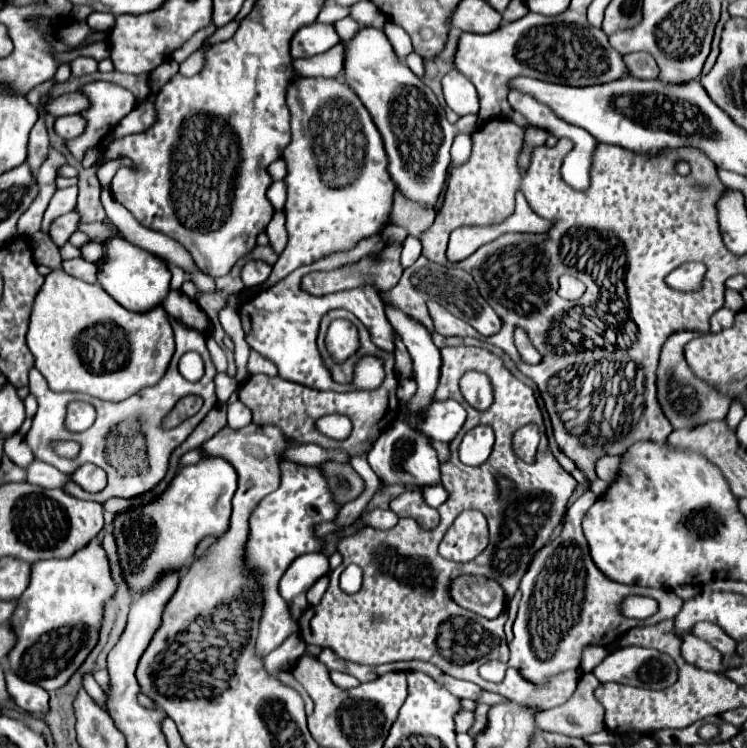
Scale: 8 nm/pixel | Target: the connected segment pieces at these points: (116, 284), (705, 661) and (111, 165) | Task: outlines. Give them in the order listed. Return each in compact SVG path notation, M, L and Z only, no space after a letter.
M124 237L104 239L104 257L96 263L98 267L98 283L126 309L130 311L150 311L160 305L170 291L168 263L136 245L132 245Z
M692 633L682 637L682 655L686 663L700 667L704 671L724 671L722 655L708 641Z
M120 155L120 159L110 159L106 161L100 169L98 169L98 179L100 179L100 185L110 185L114 173L122 167L122 165L128 165L130 159L124 159L124 155Z

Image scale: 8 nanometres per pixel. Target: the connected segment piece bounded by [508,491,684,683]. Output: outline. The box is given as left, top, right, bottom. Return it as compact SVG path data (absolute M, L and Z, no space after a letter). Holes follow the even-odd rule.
M586 491L586 493L582 495L582 497L578 497L578 499L576 499L576 501L574 501L574 503L572 503L572 505L568 507L568 511L566 511L566 519L564 519L564 527L562 527L562 533L560 533L558 541L550 541L550 543L546 543L546 545L544 545L544 547L542 547L542 549L540 549L540 551L536 553L534 561L530 563L530 569L528 569L528 573L526 573L526 575L522 577L522 583L520 583L520 591L522 591L522 599L520 599L520 607L518 607L518 617L516 617L516 621L514 621L514 641L510 643L510 661L508 661L508 665L510 665L510 667L516 667L516 669L518 669L518 671L520 671L520 673L522 673L522 675L524 675L524 677L528 679L528 681L534 681L534 683L544 683L544 681L546 681L546 679L548 679L550 675L556 675L556 673L560 673L560 671L566 671L566 669L576 669L576 667L580 665L580 653L582 653L582 647L584 647L584 645L588 645L588 643L594 643L594 645L604 645L604 647L608 647L608 645L612 645L612 643L614 643L614 641L616 641L616 639L618 639L618 637L620 637L622 633L626 633L626 631L634 629L634 627L648 627L648 625L656 625L656 623L662 623L664 619L674 619L674 617L676 617L676 613L680 611L682 603L684 603L684 601L682 601L682 599L680 599L680 597L678 597L678 595L676 595L674 591L670 591L670 589L668 589L668 591L666 591L666 589L650 589L650 587L646 589L646 587L640 587L640 585L624 585L624 583L616 583L616 581L608 579L608 577L606 577L606 575L604 575L604 573L602 573L602 571L600 571L600 569L596 567L596 563L594 563L594 561L592 561L592 557L590 557L590 549L588 549L588 543L586 543L586 539L584 539L584 533L582 533L582 517L584 517L584 515L586 515L586 511L588 511L588 509L590 509L590 507L594 505L594 501L596 501L596 495L594 495L592 491ZM626 595L646 595L646 597L654 597L654 599L658 601L658 613L656 613L656 615L652 615L652 617L648 617L648 619L644 619L644 621L636 621L636 623L612 623L612 643L608 643L608 617L612 617L612 621L614 621L614 619L616 619L616 621L620 619L620 613L616 611L616 605L618 605L618 603L620 603L620 599L624 599Z

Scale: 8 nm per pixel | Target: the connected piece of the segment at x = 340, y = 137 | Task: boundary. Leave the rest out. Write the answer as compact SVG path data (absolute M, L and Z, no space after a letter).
M324 77L296 79L286 91L286 105L292 115L292 141L282 151L282 159L286 161L288 169L284 177L284 183L288 187L284 213L290 241L276 261L272 275L258 289L268 289L298 267L310 265L332 251L346 251L360 239L380 233L388 223L394 193L394 183L392 179L388 179L388 157L380 139L380 131L376 131L376 125L372 123L366 107L362 107L356 93L352 93L352 89L344 81Z

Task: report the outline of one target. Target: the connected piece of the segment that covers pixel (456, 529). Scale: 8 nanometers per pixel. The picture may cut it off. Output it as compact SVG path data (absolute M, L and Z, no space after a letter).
M462 511L440 543L440 555L452 561L472 561L488 545L486 517L480 511Z

